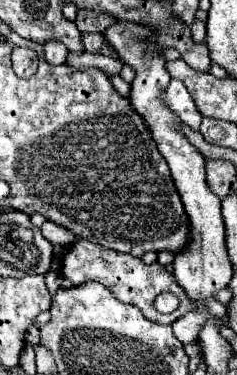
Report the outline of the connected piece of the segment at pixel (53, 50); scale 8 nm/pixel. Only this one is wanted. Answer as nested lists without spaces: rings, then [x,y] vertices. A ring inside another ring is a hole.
[[[49,41],[49,43],[45,43],[45,59],[47,59],[47,63],[49,65],[61,65],[61,63],[65,63],[65,59],[67,59],[67,49],[65,49],[65,45],[61,45],[59,41]]]

